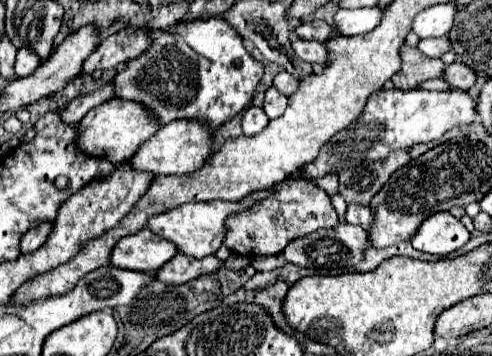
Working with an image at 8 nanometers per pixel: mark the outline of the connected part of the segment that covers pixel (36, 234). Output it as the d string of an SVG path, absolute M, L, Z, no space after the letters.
M44 221L44 223L32 227L32 229L22 237L22 253L32 253L32 251L40 249L40 245L44 245L44 241L48 239L52 227L54 227L52 221Z

